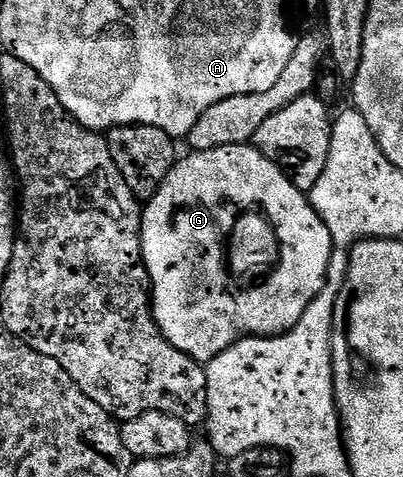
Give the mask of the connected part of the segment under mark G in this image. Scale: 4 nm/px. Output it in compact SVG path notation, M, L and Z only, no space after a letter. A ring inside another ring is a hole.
M253 144L196 150L188 155L188 158L180 157L176 161L159 191L142 207L141 244L143 266L151 279L151 313L155 315L155 323L173 348L206 364L240 338L269 338L272 334L292 330L301 316L305 316L305 308L313 304L317 292L321 292L327 283L333 247L329 228L325 228L321 216L317 216L310 197L293 185L287 171L266 158ZM250 206L260 206L267 213L279 241L279 263L260 286L234 290L231 274L227 271L227 258L223 255L223 241L230 236L239 209L247 210Z

